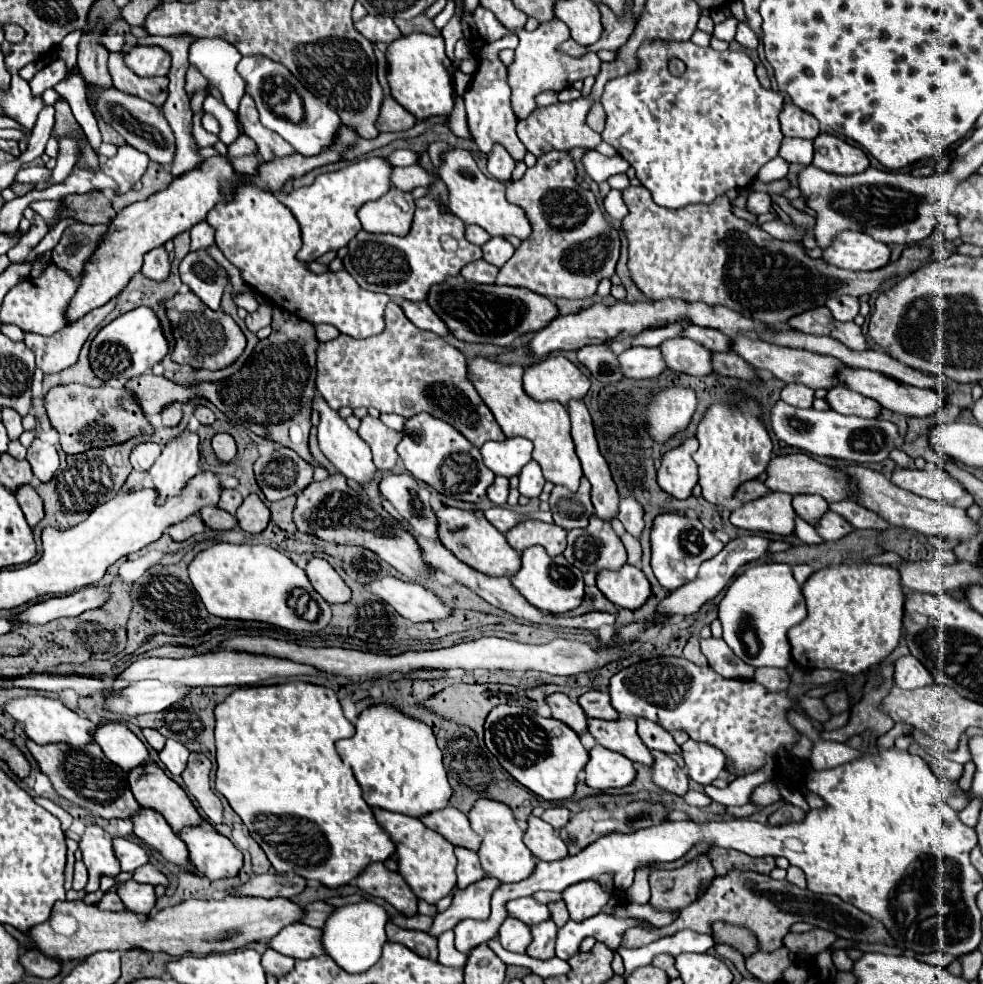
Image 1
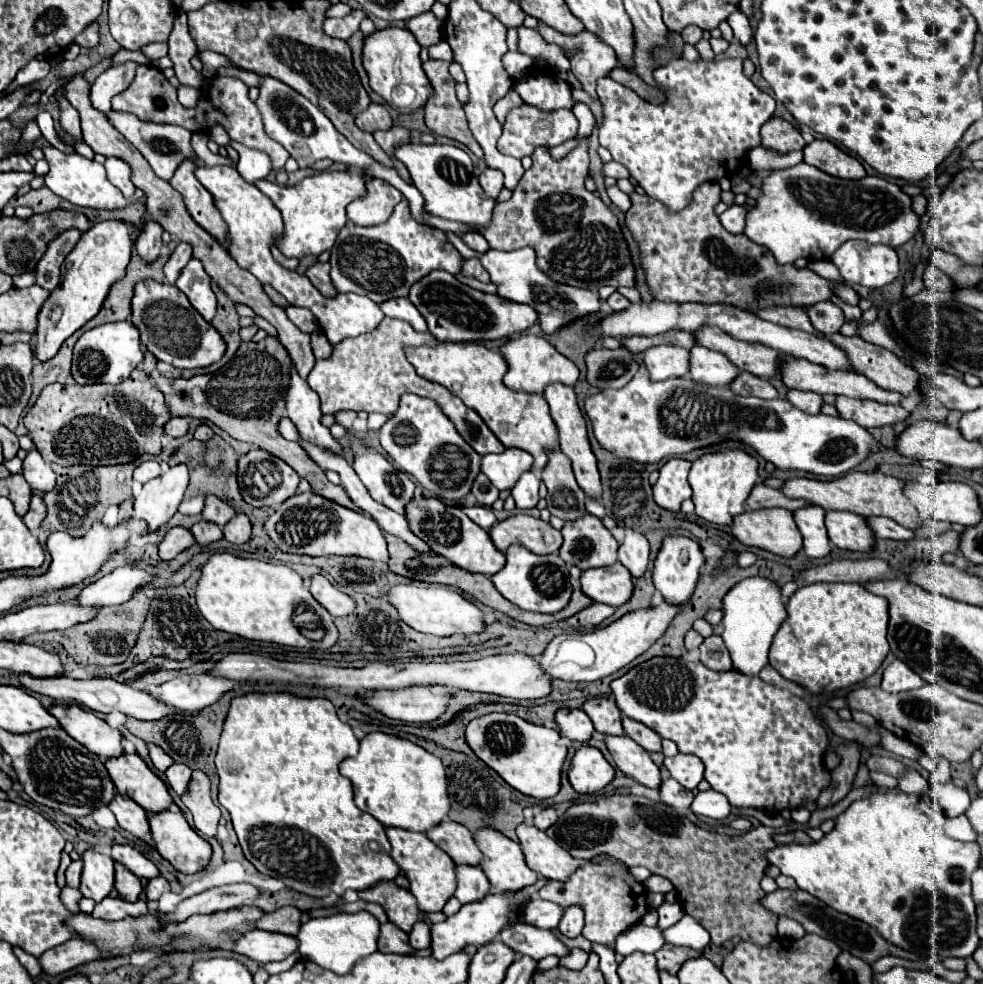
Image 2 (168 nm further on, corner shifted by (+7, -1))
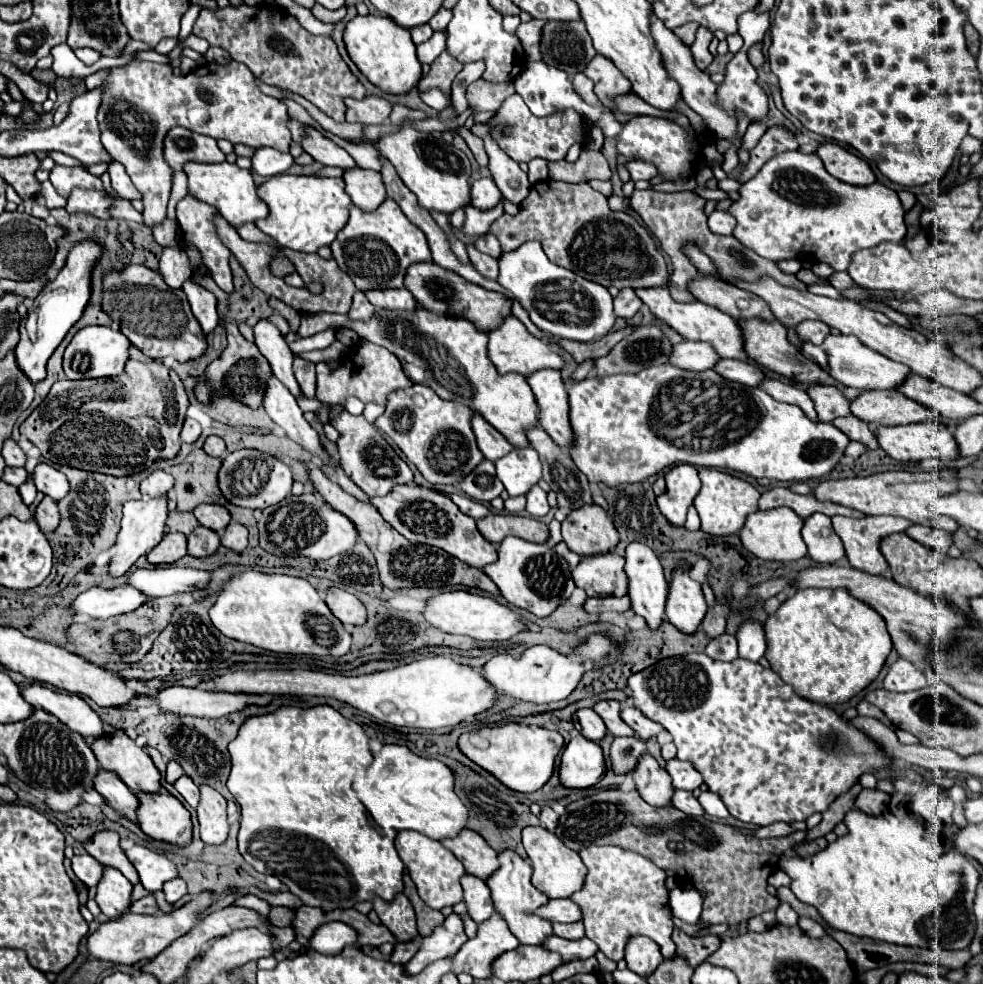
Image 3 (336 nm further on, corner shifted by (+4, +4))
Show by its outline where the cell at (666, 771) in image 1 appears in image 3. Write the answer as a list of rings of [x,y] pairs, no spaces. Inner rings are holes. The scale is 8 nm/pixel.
[[[677,791],[671,797],[671,805],[681,809],[687,815],[703,815],[703,807],[699,805],[697,797],[693,795],[693,791]]]

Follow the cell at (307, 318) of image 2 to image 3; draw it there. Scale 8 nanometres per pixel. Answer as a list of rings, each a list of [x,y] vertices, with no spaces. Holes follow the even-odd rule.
[[[417,307],[415,313],[377,309],[375,319],[369,323],[353,323],[347,315],[339,313],[311,313],[301,315],[297,333],[299,337],[309,337],[329,327],[349,327],[371,343],[387,347],[403,361],[403,369],[413,383],[427,385],[441,399],[459,401],[481,413],[513,447],[531,447],[527,431],[539,427],[539,405],[535,403],[527,377],[519,373],[499,375],[487,355],[487,333],[475,331],[467,319],[441,317],[423,307]]]

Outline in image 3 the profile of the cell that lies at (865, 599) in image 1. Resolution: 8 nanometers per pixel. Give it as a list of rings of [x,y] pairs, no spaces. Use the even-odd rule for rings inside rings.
[[[799,589],[775,611],[775,615],[767,617],[765,635],[765,657],[771,663],[771,669],[779,673],[785,683],[793,685],[801,697],[825,705],[845,703],[865,689],[879,675],[889,651],[893,649],[883,617],[871,609],[871,605],[851,597],[847,589]]]

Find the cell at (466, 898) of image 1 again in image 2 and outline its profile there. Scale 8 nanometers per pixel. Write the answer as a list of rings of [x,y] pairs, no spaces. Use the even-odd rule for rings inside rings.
[[[418,920],[410,932],[410,946],[414,950],[430,948],[430,926],[426,926],[422,920]]]

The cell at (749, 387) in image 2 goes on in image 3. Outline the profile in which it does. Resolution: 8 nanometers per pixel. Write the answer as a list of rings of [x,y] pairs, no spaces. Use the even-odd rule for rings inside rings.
[[[765,377],[765,381],[759,385],[765,393],[769,393],[775,401],[783,401],[783,403],[793,403],[793,405],[799,405],[805,415],[813,421],[817,421],[817,415],[815,415],[815,409],[813,409],[813,401],[809,399],[809,395],[789,383],[783,383],[779,379],[771,379],[771,377]]]

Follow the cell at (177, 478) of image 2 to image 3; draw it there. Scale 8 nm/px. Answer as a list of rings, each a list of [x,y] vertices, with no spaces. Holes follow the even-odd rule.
[[[157,495],[157,497],[143,497],[139,501],[127,501],[123,505],[123,521],[121,531],[117,535],[117,553],[111,559],[109,573],[111,575],[123,575],[129,571],[129,567],[145,553],[149,553],[165,535],[165,523],[169,517],[169,495]]]

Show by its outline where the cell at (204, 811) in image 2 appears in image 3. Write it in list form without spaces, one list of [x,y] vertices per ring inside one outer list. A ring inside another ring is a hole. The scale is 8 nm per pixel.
[[[199,785],[201,801],[197,807],[199,825],[201,825],[201,839],[207,845],[219,845],[227,839],[229,823],[225,813],[225,799],[213,787]]]

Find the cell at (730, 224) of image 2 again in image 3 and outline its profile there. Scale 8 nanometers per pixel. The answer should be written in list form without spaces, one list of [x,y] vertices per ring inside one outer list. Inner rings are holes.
[[[713,211],[709,215],[709,229],[719,235],[731,235],[735,229],[735,219],[731,219],[727,211]]]

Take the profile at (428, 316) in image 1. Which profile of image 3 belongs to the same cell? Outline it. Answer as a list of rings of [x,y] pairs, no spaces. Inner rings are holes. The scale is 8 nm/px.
[[[385,289],[385,291],[367,291],[367,299],[381,309],[395,309],[395,311],[411,311],[415,313],[417,301],[407,289]]]

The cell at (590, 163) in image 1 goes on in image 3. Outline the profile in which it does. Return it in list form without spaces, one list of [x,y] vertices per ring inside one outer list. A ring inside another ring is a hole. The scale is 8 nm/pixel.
[[[627,161],[625,163],[627,171],[631,173],[631,181],[639,181],[639,179],[651,179],[657,175],[657,169],[651,163],[643,163],[643,161]]]

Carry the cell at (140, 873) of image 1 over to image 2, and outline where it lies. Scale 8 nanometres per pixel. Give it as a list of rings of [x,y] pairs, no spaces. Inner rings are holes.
[[[158,876],[156,880],[148,882],[148,900],[158,900],[164,892],[170,892],[170,884],[164,876]]]

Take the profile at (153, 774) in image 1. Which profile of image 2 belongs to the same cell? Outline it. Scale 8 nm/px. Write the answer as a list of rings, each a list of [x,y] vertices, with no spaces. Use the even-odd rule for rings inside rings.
[[[120,754],[104,762],[116,790],[130,796],[146,812],[162,812],[172,806],[166,784],[146,766],[138,754]]]

